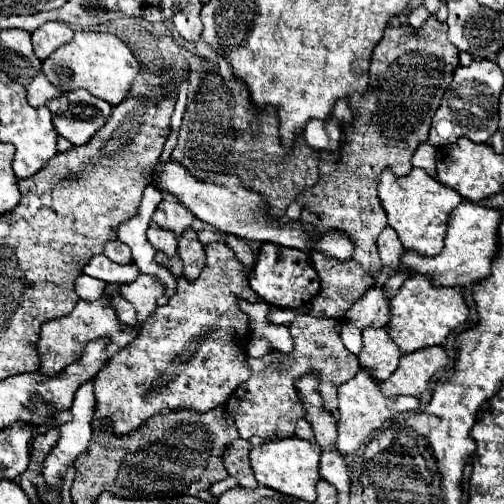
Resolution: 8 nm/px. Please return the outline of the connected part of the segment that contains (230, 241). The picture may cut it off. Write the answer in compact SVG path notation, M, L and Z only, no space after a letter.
M228 236L228 238L226 238L226 244L234 250L236 258L238 258L246 268L252 268L252 264L254 264L254 254L252 254L252 248L250 248L244 240L240 240L240 238L236 238L236 236Z

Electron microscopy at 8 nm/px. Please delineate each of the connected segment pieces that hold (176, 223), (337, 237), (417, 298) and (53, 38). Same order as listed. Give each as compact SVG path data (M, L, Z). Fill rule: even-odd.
M164 196L164 200L160 202L160 206L154 212L152 218L160 228L174 232L176 236L180 236L192 222L194 216L172 196Z
M332 230L328 236L322 236L318 240L318 250L336 260L348 260L352 254L352 242L350 238L346 238L346 234Z
M422 274L410 276L390 300L392 318L390 318L390 336L400 346L402 352L414 352L428 346L442 344L456 328L468 324L470 310L462 296L462 288L436 286L430 278Z
M46 22L46 24L42 24L40 28L36 28L32 32L34 52L40 60L46 60L54 50L68 44L72 40L72 36L74 36L74 32L70 30L68 24L64 24L64 22Z

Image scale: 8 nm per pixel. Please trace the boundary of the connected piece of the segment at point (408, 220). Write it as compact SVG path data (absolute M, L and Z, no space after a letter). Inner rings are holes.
M412 168L408 176L396 178L390 170L384 170L378 182L378 196L388 214L388 224L396 230L406 250L414 250L422 256L436 256L444 246L446 220L450 212L462 202L462 196L452 188L442 186L420 168Z

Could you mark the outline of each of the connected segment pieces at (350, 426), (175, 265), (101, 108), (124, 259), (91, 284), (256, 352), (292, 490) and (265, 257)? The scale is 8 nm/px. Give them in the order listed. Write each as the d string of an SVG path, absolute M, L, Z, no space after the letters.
M360 370L352 380L344 382L338 386L338 450L342 454L354 454L360 446L366 444L366 438L382 428L388 420L404 414L404 412L412 412L420 408L420 400L416 396L396 396L396 398L388 398L382 394L380 390L380 382L368 372L368 370Z
M156 252L156 255L157 254L159 254L161 256L163 255L161 262L164 262L164 259L165 260L169 259L169 260L167 260L168 261L167 262L168 263L167 265L165 265L165 264L159 264L159 265L166 266L170 270L170 272L174 275L174 277L178 278L178 277L180 277L183 274L183 263L182 263L182 261L181 261L181 259L180 259L180 257L178 255L174 256L172 258L168 258L168 257L164 257L164 255L165 255L164 253L157 253Z
M72 90L72 92L66 92L60 98L48 102L48 110L52 112L52 120L54 120L58 134L68 138L70 142L74 142L74 146L80 146L80 144L86 144L106 124L106 120L112 112L112 106L106 100L100 100L86 90Z
M112 240L106 244L104 256L112 258L112 262L120 262L120 264L132 262L132 252L128 250L128 246L124 242L118 242L118 240Z
M86 274L76 278L76 292L84 300L100 298L104 294L104 288L106 288L106 284L100 282L98 278L92 278L92 276L86 276Z
M263 338L252 339L246 347L247 355L253 358L260 358L260 356L270 352L270 350L272 350L270 344L264 342Z
M296 436L284 440L268 440L250 450L250 462L260 486L268 486L276 492L296 496L306 502L316 500L316 482L320 480L320 446L316 442L308 442Z
M262 244L254 270L250 274L252 290L268 304L278 308L302 308L320 292L320 278L312 266L310 254L296 248L284 248L276 244Z

